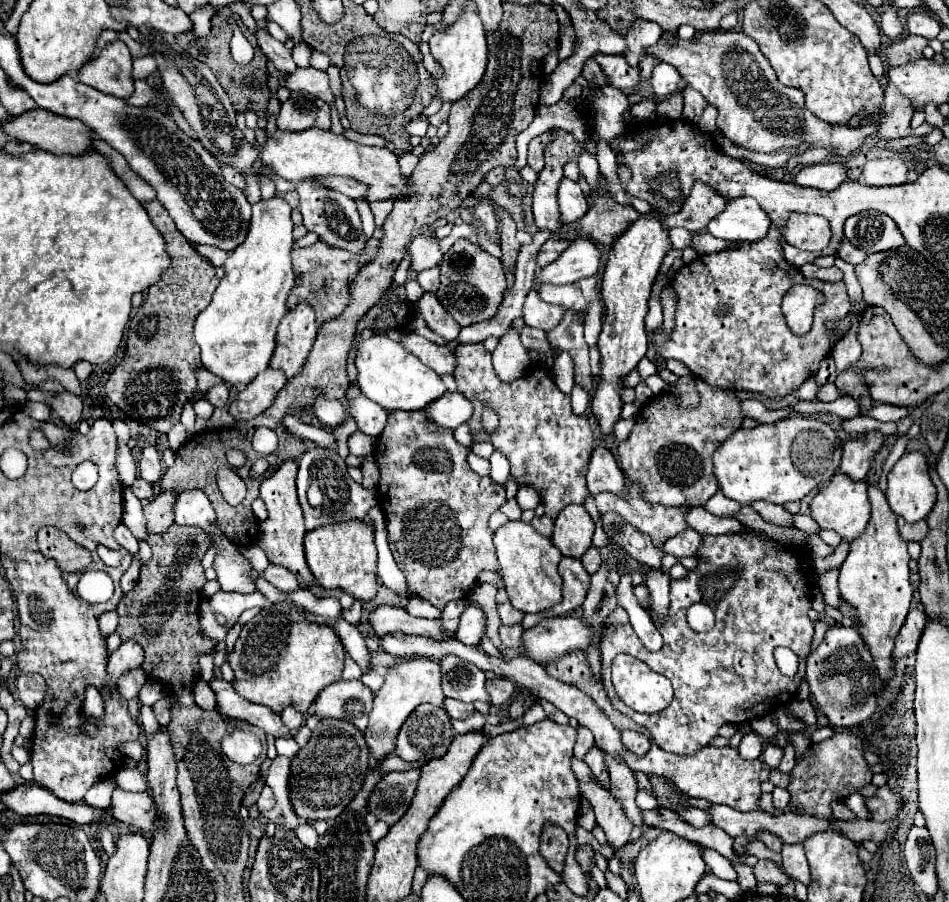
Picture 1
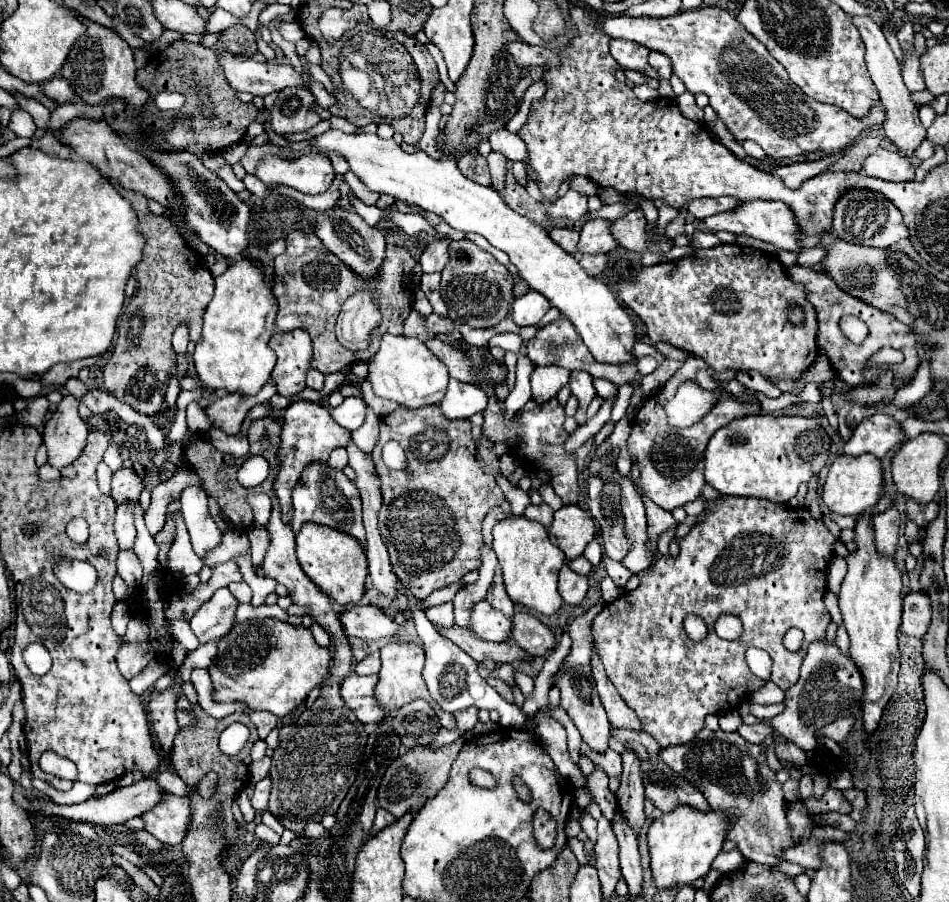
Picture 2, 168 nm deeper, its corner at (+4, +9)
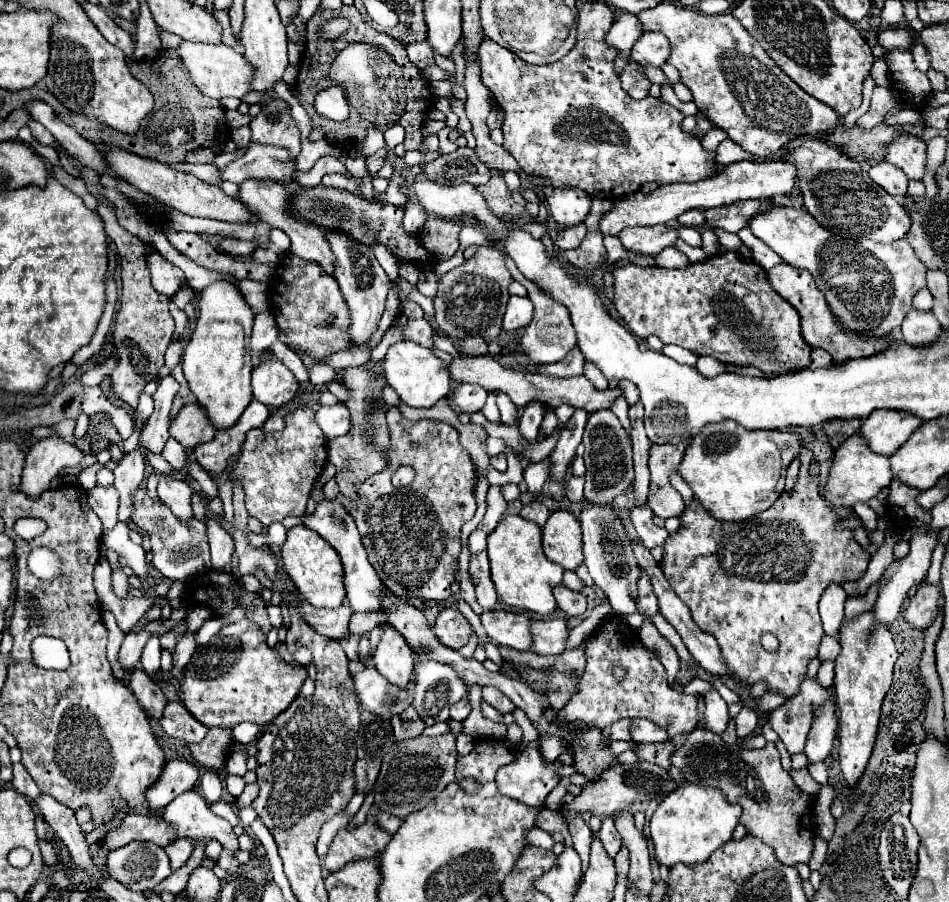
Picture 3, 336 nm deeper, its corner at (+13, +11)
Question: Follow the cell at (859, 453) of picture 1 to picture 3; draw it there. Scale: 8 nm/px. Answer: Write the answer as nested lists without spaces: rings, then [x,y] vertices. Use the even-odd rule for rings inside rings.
[[[877,409],[863,421],[859,435],[875,453],[893,455],[921,423],[919,417],[911,417],[909,413]]]

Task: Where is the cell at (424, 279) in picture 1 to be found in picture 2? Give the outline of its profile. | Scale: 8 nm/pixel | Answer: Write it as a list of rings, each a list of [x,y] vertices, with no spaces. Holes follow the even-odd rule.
[[[438,237],[426,245],[424,253],[420,255],[420,265],[424,273],[440,273],[446,267],[450,241],[452,241],[450,237]]]

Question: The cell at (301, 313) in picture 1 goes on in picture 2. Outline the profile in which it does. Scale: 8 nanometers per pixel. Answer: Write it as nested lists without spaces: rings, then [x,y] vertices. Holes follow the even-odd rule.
[[[306,331],[276,333],[270,339],[270,349],[278,355],[276,367],[270,375],[276,393],[294,397],[306,389],[306,369],[312,359],[312,343]]]

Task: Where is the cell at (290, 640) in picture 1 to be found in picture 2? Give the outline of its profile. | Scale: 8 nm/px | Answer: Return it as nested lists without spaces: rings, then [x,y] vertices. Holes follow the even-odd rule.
[[[276,619],[242,621],[234,625],[232,631],[218,641],[216,659],[208,667],[214,687],[212,699],[216,699],[218,703],[240,701],[248,707],[248,711],[270,711],[272,715],[282,719],[292,711],[296,711],[298,705],[308,697],[308,693],[322,683],[322,679],[328,675],[328,667],[330,667],[330,649],[320,647],[314,641],[310,629],[292,627],[290,623]]]

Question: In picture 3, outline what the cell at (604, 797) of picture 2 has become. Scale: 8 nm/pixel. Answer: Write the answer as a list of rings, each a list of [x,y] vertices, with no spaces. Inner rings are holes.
[[[601,815],[601,829],[597,835],[599,835],[605,851],[611,857],[615,857],[617,851],[621,849],[621,845],[619,845],[619,835],[615,833],[615,827],[613,827],[613,819],[609,815]]]

